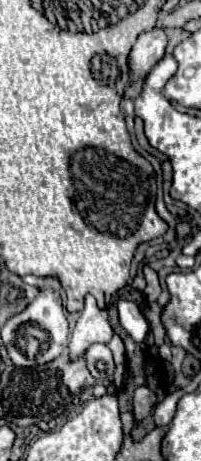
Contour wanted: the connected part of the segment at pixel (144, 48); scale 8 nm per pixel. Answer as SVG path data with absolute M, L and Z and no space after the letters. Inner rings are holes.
M152 28L152 30L142 32L142 34L138 36L138 40L136 40L136 44L134 44L134 48L132 48L132 54L130 54L130 80L132 80L132 84L128 86L128 90L126 90L124 96L136 98L136 96L140 94L140 90L142 90L142 86L144 86L146 74L152 70L152 66L158 62L158 58L164 56L166 44L168 44L168 36L166 36L166 32L164 32L162 28Z

